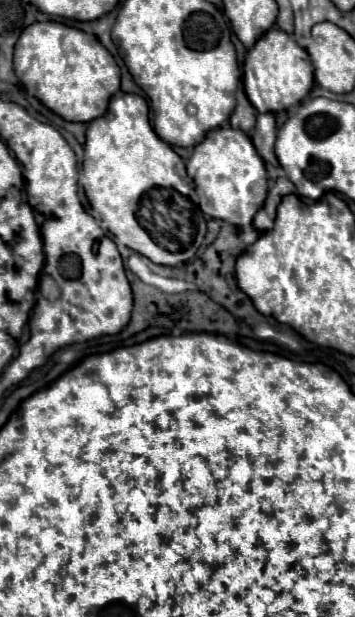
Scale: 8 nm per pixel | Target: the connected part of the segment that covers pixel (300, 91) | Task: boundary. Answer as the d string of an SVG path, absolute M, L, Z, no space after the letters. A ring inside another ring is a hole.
M270 29L248 51L244 63L244 91L252 105L258 109L258 113L278 113L290 109L292 105L298 105L310 93L312 85L314 85L312 61L306 49L302 49L286 31Z

